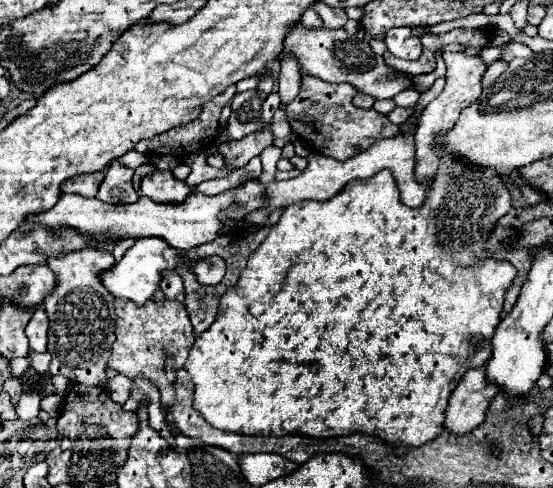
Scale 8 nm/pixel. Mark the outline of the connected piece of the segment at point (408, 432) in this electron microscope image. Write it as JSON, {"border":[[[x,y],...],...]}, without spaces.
{"border":[[[444,51],[442,59],[446,63],[446,87],[422,111],[420,123],[414,135],[416,137],[416,159],[418,159],[416,177],[420,177],[422,181],[432,179],[424,207],[418,207],[418,209],[406,207],[400,201],[400,193],[398,193],[392,173],[386,169],[366,181],[354,181],[346,185],[344,191],[340,191],[336,197],[324,203],[316,203],[316,201],[294,203],[292,207],[284,209],[280,221],[272,227],[272,231],[262,241],[262,245],[248,257],[246,269],[242,271],[236,285],[220,297],[216,321],[202,335],[196,337],[190,349],[190,355],[184,363],[184,369],[188,371],[188,375],[192,377],[196,385],[194,409],[200,411],[202,417],[212,427],[224,429],[228,433],[240,433],[240,435],[272,435],[272,437],[302,435],[302,437],[314,437],[314,439],[364,433],[364,435],[380,437],[386,445],[396,449],[396,455],[400,455],[406,449],[420,447],[436,439],[442,433],[444,411],[448,407],[448,399],[452,391],[456,389],[458,381],[464,377],[466,371],[488,363],[492,355],[492,335],[494,335],[496,325],[500,323],[504,291],[512,285],[516,277],[516,269],[514,265],[506,261],[496,261],[496,259],[482,261],[482,259],[476,259],[476,255],[484,249],[484,241],[488,239],[494,223],[512,209],[512,197],[510,197],[508,187],[496,177],[492,169],[484,169],[484,171],[474,169],[474,167],[462,165],[460,161],[452,157],[440,159],[434,147],[436,137],[452,129],[460,111],[480,97],[482,75],[488,69],[488,65],[478,55],[470,57],[466,53]]]}

